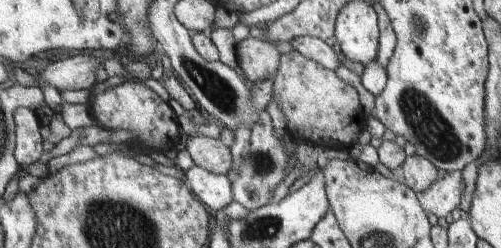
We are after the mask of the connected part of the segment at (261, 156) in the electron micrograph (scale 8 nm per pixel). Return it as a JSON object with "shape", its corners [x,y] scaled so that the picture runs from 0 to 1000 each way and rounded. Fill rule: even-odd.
{"shape":[[[529,444],[503,516],[501,609],[481,665],[477,714],[463,730],[469,806],[497,851],[533,827],[543,806],[551,758],[563,742],[563,726],[571,734],[581,726],[571,702],[571,669],[575,669],[575,637],[571,637],[567,589],[547,548],[543,476],[539,476],[535,444]]]}

